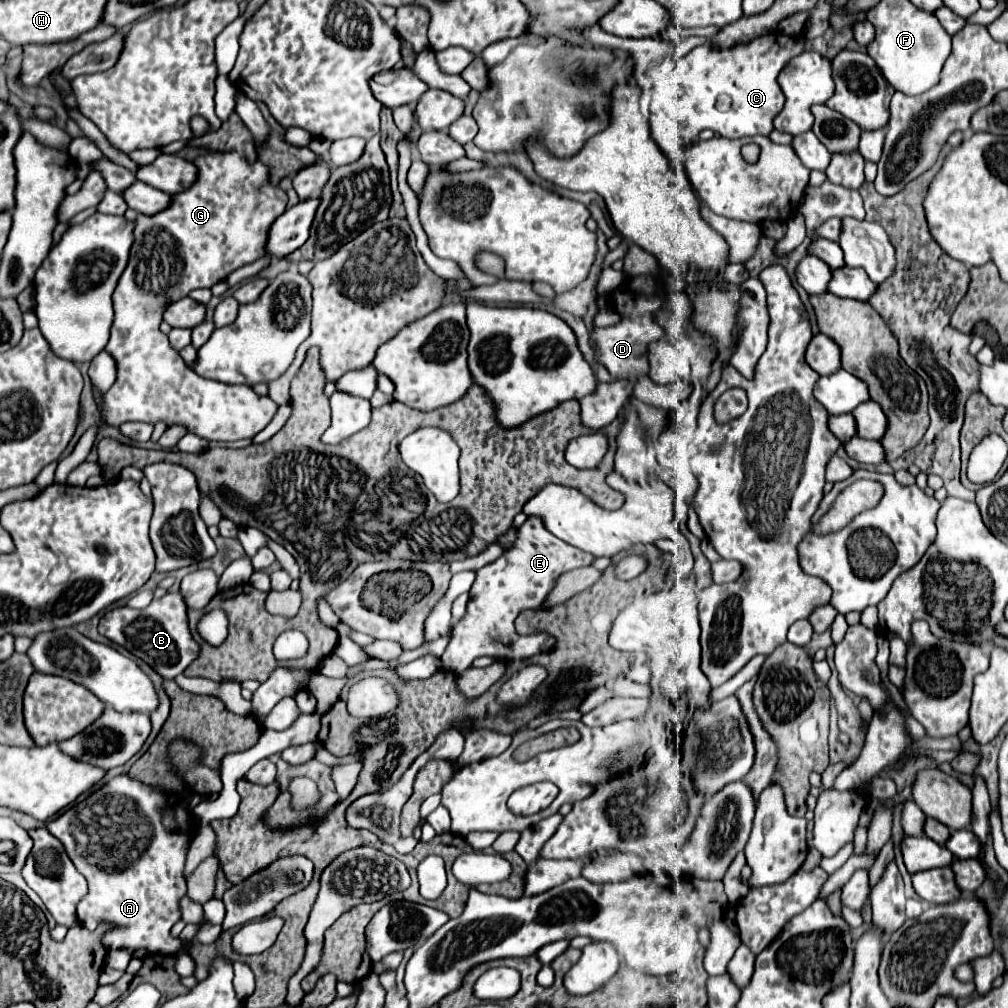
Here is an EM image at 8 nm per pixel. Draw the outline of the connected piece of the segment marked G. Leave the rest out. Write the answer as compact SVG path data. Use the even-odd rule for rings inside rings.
M211 151L193 159L193 165L197 167L197 181L187 191L171 195L171 205L167 209L155 215L137 215L135 219L135 239L129 251L129 263L113 293L115 319L105 349L115 357L119 373L113 387L103 395L103 421L113 427L119 427L125 421L165 421L167 425L181 423L191 433L207 441L237 441L255 437L261 429L265 429L275 415L277 405L269 397L257 395L247 385L209 381L187 369L185 361L181 361L181 355L169 345L167 335L159 331L161 309L185 297L189 291L213 287L225 281L235 269L261 259L265 253L265 235L269 225L273 225L273 221L285 211L287 195L279 183L271 181L269 167L265 163L259 159L249 163L247 157L237 151Z

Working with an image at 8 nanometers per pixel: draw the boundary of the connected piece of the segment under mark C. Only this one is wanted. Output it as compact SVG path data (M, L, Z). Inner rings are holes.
M773 31L765 37L735 45L731 49L711 49L707 45L695 47L675 65L669 83L653 85L651 99L651 133L659 131L695 131L695 133L659 133L659 149L669 159L671 167L683 171L683 149L691 145L699 131L711 129L727 139L741 139L749 135L769 135L773 131L773 117L785 103L781 87L777 83L779 71L785 61L803 53L803 39L797 41L781 31Z

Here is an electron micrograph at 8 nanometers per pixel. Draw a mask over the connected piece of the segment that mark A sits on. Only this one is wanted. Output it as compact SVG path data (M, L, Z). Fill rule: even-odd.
M117 775L109 779L103 787L95 789L83 801L75 803L73 807L69 807L59 817L47 823L49 833L63 843L69 859L73 861L77 871L85 875L89 883L87 895L77 905L79 923L89 931L95 931L103 921L113 925L101 937L103 947L145 949L147 953L159 955L173 955L179 951L181 941L173 939L169 935L169 929L181 919L179 901L187 893L183 867L189 845L193 841L195 827L195 817L189 813L185 805L181 805L177 795L167 797L165 793L157 793L155 789L151 789L151 785L145 785L137 779L129 779L129 775ZM167 809L171 809L173 817L177 819L175 829L165 829L165 825L161 823L161 813L165 813Z

